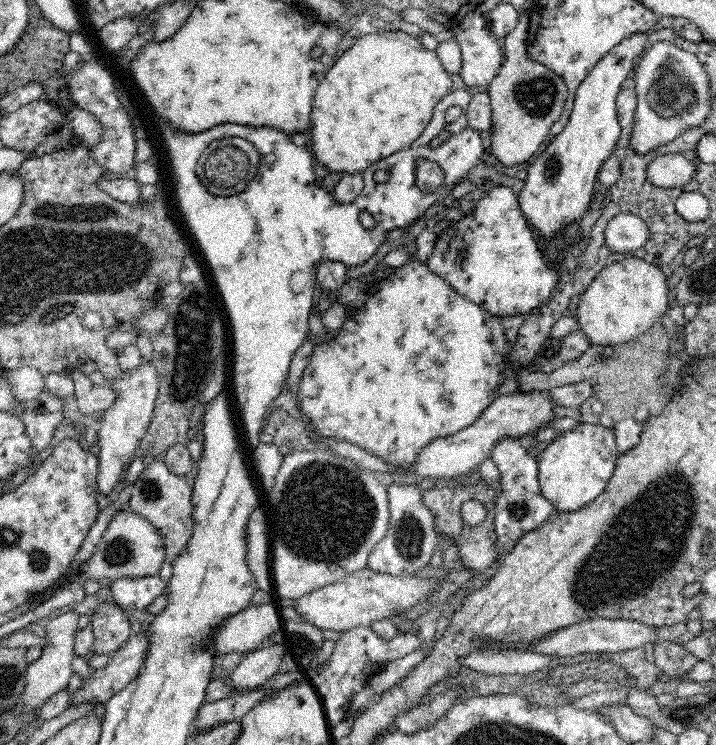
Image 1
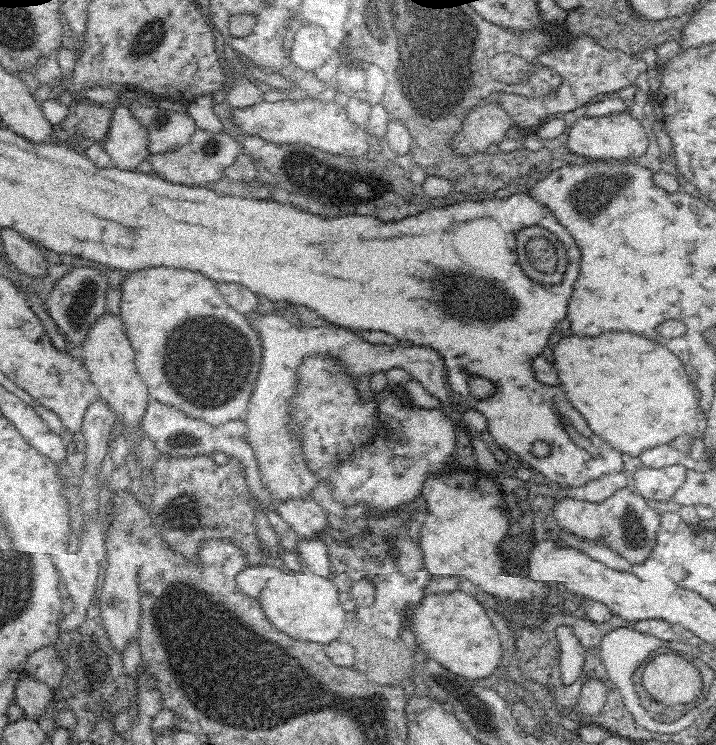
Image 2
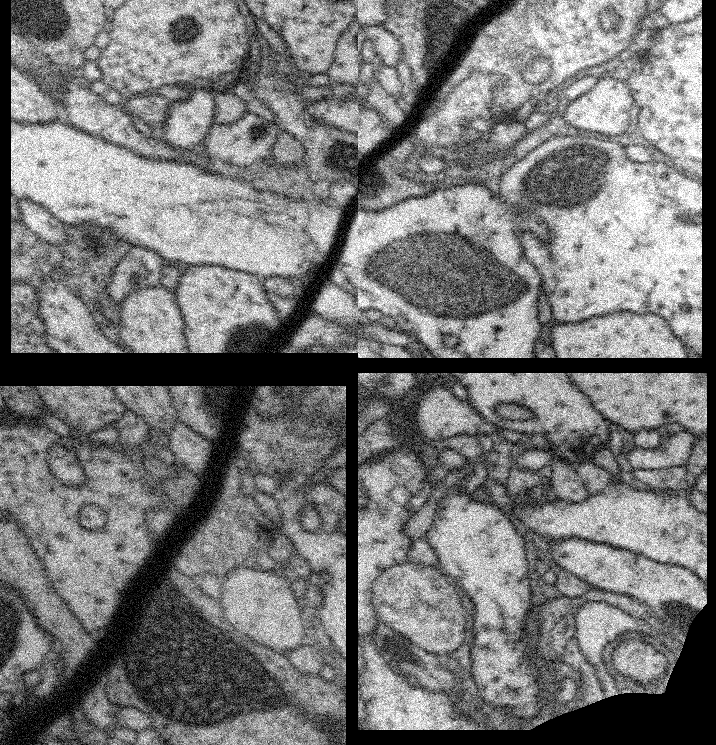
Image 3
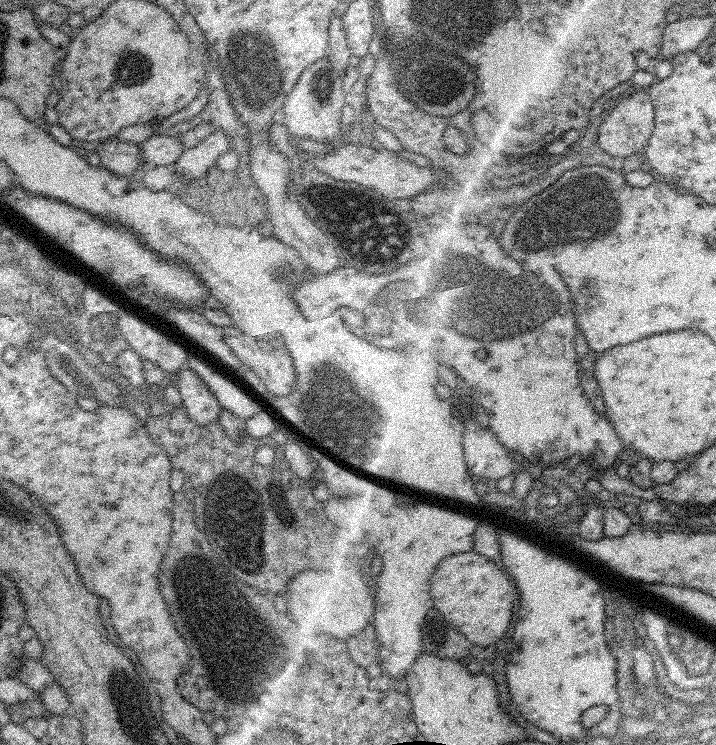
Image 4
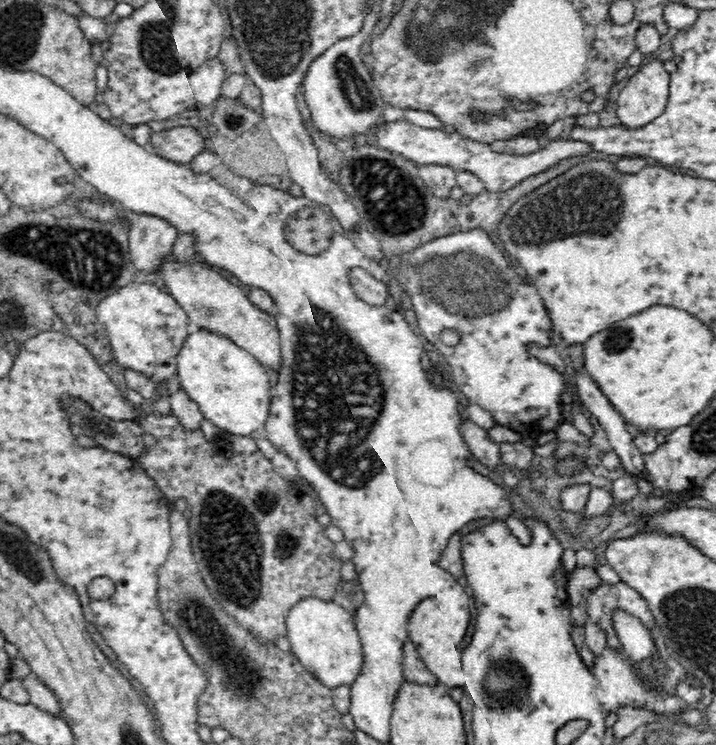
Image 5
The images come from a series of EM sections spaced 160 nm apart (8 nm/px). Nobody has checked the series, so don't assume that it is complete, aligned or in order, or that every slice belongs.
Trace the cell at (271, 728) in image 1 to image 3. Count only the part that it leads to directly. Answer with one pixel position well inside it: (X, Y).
(83, 403)

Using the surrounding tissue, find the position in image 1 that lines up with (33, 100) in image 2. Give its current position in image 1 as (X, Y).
(82, 665)

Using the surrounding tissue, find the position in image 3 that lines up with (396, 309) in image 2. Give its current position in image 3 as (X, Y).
(386, 287)

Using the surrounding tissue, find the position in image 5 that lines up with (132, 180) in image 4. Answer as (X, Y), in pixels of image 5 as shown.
(170, 166)

